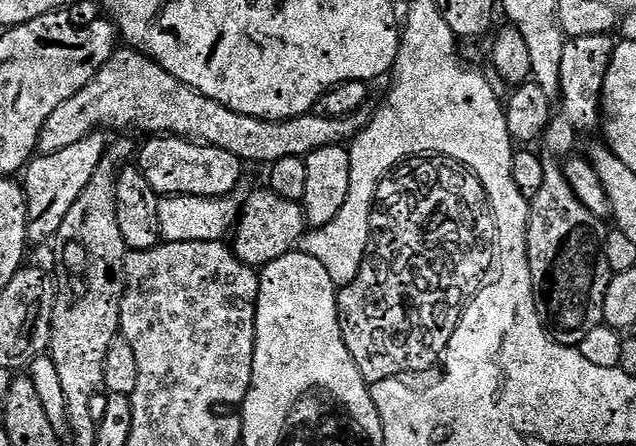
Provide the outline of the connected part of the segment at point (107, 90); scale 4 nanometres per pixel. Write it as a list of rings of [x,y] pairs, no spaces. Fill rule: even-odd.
[[[126,46],[115,51],[104,66],[68,102],[64,102],[49,116],[48,122],[44,122],[44,130],[38,139],[38,152],[43,156],[56,154],[56,150],[65,150],[68,146],[76,146],[80,138],[88,138],[88,134],[99,130],[111,130],[115,128],[118,134],[126,134],[129,128],[135,128],[138,132],[150,132],[146,134],[169,134],[181,136],[183,140],[192,140],[199,144],[211,144],[213,148],[228,150],[228,154],[236,154],[236,158],[250,164],[263,164],[269,166],[280,162],[280,158],[307,157],[324,146],[345,145],[354,139],[366,124],[370,121],[371,113],[366,110],[351,112],[348,116],[323,116],[321,114],[307,114],[297,116],[291,120],[261,120],[252,118],[248,114],[236,114],[236,110],[228,110],[228,106],[220,106],[212,98],[192,90],[184,82],[180,82],[168,70],[160,67],[155,60],[141,52]]]

